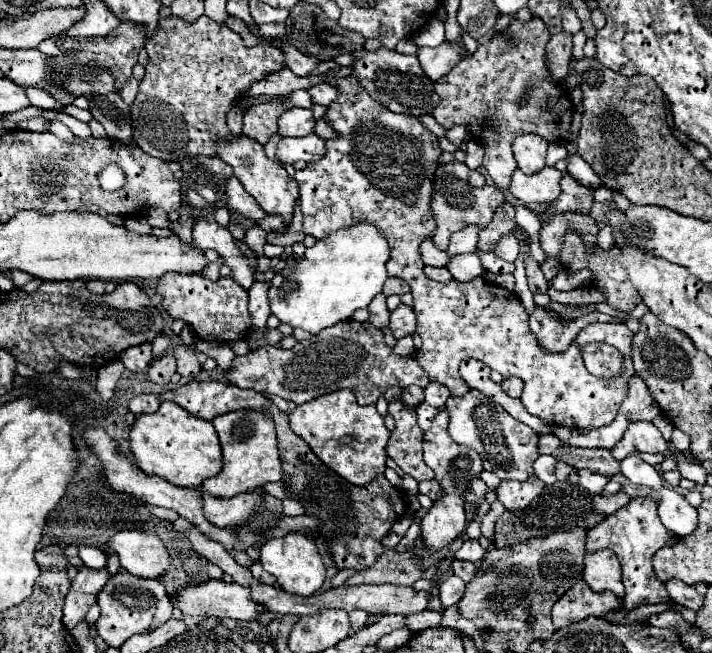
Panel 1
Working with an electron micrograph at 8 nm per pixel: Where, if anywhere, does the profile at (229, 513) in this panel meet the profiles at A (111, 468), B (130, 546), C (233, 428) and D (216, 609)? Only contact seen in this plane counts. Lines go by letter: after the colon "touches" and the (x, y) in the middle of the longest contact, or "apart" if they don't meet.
A: touches (205, 515)
B: apart
C: touches (224, 497)
D: apart

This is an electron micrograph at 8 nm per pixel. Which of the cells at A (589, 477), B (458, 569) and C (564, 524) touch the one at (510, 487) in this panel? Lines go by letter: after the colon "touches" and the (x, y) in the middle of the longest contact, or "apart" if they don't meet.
A: apart
B: apart
C: touches (529, 503)

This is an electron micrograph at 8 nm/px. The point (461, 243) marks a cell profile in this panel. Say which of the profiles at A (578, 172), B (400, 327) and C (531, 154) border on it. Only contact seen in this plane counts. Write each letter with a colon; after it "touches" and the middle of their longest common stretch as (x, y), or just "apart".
A: apart
B: apart
C: apart

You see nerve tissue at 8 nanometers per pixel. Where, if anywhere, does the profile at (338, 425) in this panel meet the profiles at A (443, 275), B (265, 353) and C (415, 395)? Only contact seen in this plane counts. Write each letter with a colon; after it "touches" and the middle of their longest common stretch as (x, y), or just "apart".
A: apart
B: touches (332, 392)
C: apart

